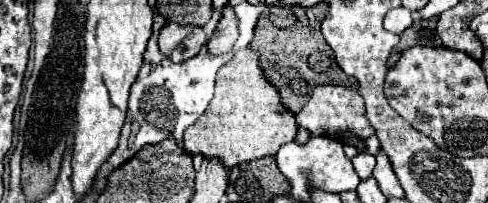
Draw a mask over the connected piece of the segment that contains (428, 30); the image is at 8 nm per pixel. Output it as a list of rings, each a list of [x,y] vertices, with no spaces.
[[[429,18],[429,20],[415,20],[403,34],[401,40],[397,44],[397,52],[403,52],[411,46],[423,44],[423,46],[441,46],[441,38],[435,32],[435,24],[437,18]]]

